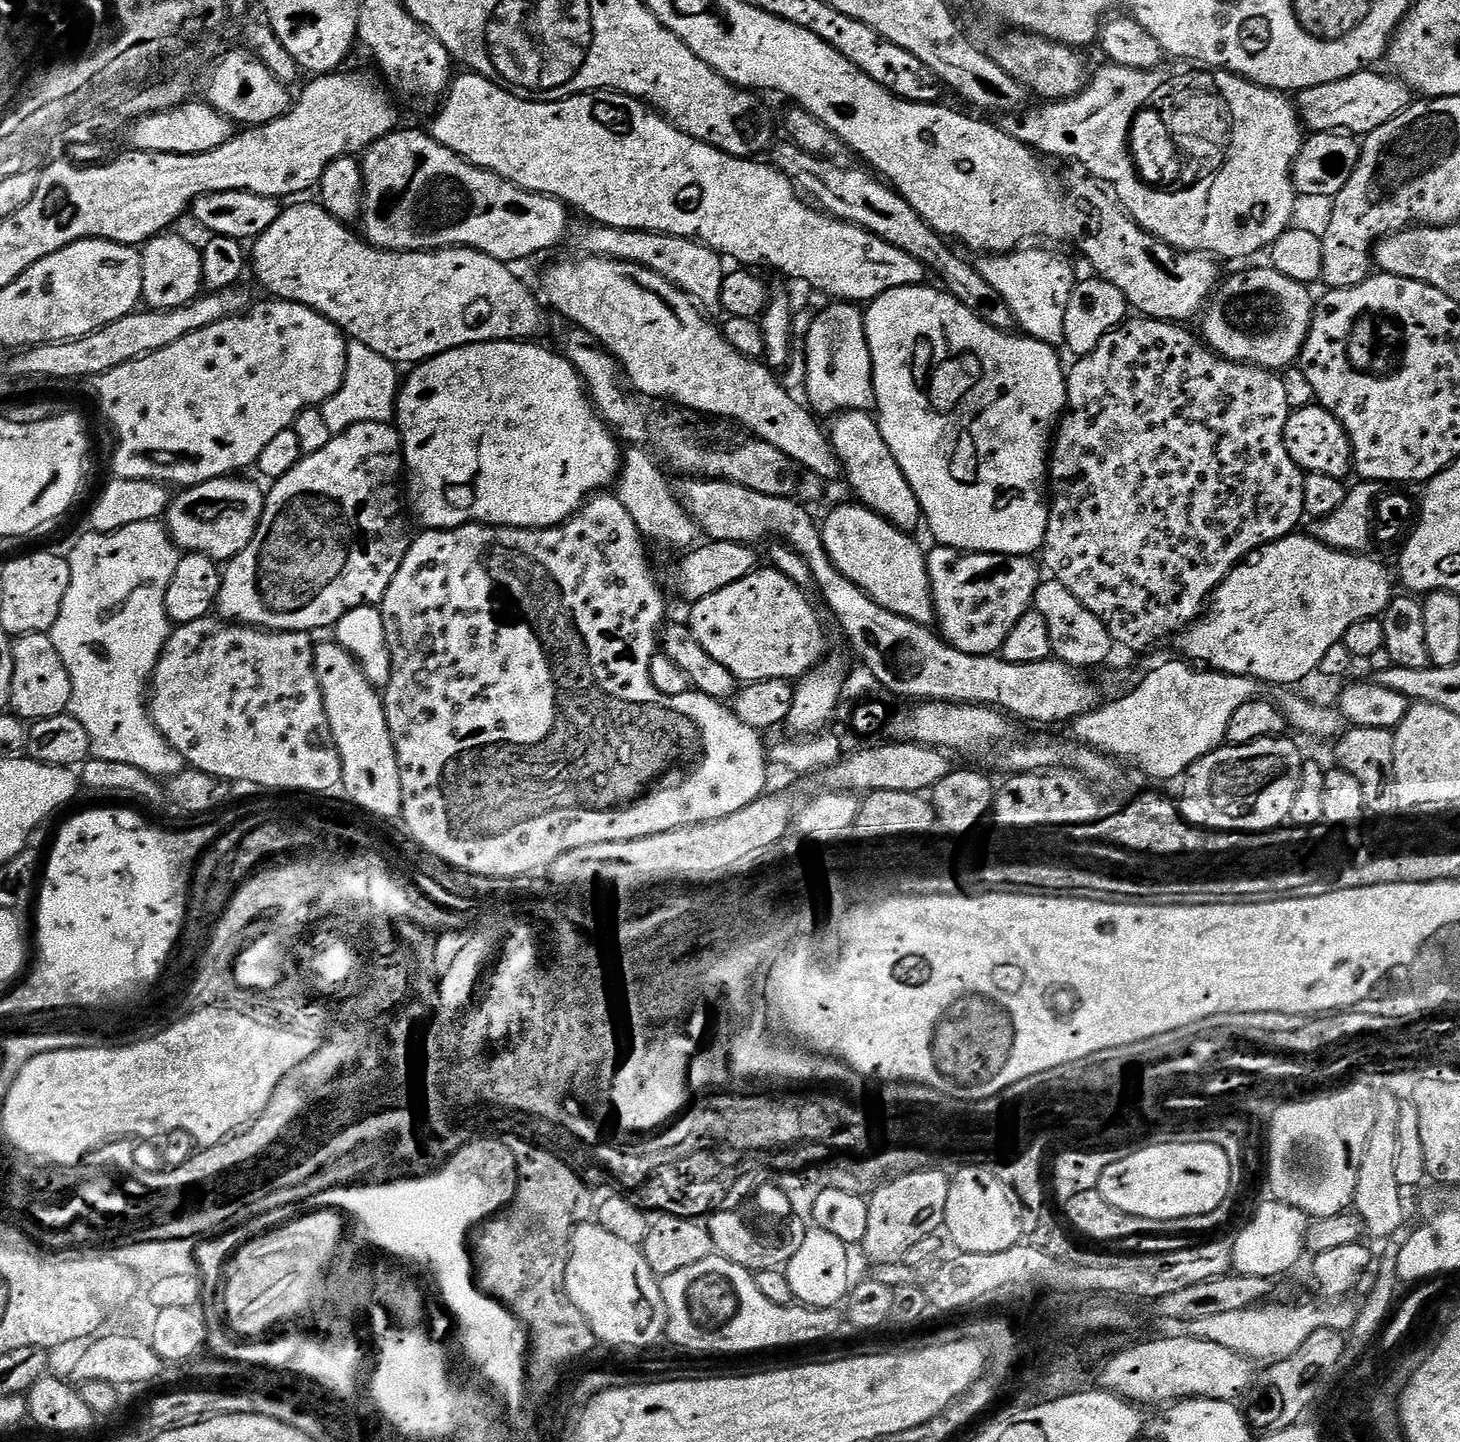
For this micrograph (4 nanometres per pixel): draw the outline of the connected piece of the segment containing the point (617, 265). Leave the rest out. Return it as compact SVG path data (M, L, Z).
M591 254L583 258L585 260L564 260L561 264L550 265L544 276L544 292L549 302L569 320L569 325L590 333L607 352L616 357L623 375L630 384L632 379L631 387L637 393L645 397L669 396L708 416L725 416L728 420L737 420L742 427L752 431L749 433L755 439L770 442L770 446L778 446L782 454L789 456L801 469L809 468L811 475L821 481L827 482L841 475L840 459L832 448L829 433L820 429L816 421L819 419L792 397L795 395L784 387L777 373L767 363L738 354L738 350L726 342L723 331L717 325L715 328L703 316L705 313L692 297L641 264L627 264L625 260L609 260L607 256Z

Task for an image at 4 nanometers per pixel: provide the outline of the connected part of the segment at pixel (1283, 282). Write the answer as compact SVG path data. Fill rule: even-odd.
M1271 266L1252 268L1249 272L1240 272L1227 280L1228 277L1217 287L1210 303L1203 309L1204 321L1201 322L1199 331L1204 343L1219 356L1225 356L1239 364L1253 364L1255 368L1269 370L1281 370L1280 368L1288 368L1291 364L1293 367L1299 361L1312 325L1314 296L1312 300L1308 293L1311 292L1309 285L1294 282L1294 278L1286 278L1286 274Z

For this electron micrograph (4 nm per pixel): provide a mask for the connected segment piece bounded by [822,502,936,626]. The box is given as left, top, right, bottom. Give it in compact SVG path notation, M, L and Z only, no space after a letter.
M859 502L851 503L834 509L825 520L822 520L824 545L834 566L838 566L838 570L842 570L842 574L847 580L854 582L866 595L874 598L874 602L878 602L878 606L882 606L902 618L910 618L925 626L931 625L936 618L936 607L932 601L932 583L928 573L928 558L925 549L920 549L912 541L913 537L909 533L894 527L890 521L883 520L878 513L871 512Z

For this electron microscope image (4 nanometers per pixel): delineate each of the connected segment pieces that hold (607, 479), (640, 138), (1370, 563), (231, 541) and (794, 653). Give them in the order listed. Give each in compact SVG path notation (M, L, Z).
M491 340L485 344L471 344L470 346L462 346L455 348L449 352L443 352L437 356L431 356L429 360L424 361L423 364L415 365L411 369L409 376L403 377L400 386L400 395L396 398L396 419L394 421L395 427L400 433L400 440L404 443L404 463L406 465L406 500L412 508L416 511L418 519L424 523L423 527L428 530L439 530L442 528L460 528L463 524L494 524L497 528L552 528L555 524L563 524L565 520L569 520L576 512L580 511L582 505L589 498L603 493L605 490L617 483L618 477L622 471L622 444L614 435L611 428L600 419L585 387L584 381L576 373L576 367L569 362L567 356L561 354L559 351L551 352L548 348L543 348L542 345L536 344L540 342L525 342L522 340Z
M464 74L468 76L457 75L453 79L446 95L443 97L442 103L439 105L440 113L436 116L436 121L433 122L432 128L430 127L430 135L433 136L442 146L446 146L451 152L457 152L460 157L464 160L468 160L471 164L477 164L480 168L485 168L488 172L496 172L502 178L506 178L512 184L517 184L519 188L524 188L528 192L537 192L543 196L552 196L555 200L560 200L564 204L567 204L569 209L575 210L576 208L580 212L585 212L586 215L592 219L597 225L606 228L626 228L629 232L660 232L664 236L686 236L693 240L699 240L701 244L705 244L708 248L713 248L714 251L720 253L721 257L729 258L728 256L733 256L737 260L737 265L740 266L756 266L752 264L765 264L768 268L773 268L776 272L781 272L784 276L789 276L792 280L805 280L812 288L817 288L820 292L825 292L826 295L832 296L828 298L835 298L840 302L871 302L876 299L877 296L886 294L886 290L891 288L901 288L902 286L914 286L915 284L924 284L926 278L926 269L922 262L918 262L918 258L914 258L910 254L906 254L906 250L898 250L898 246L894 246L890 242L886 242L882 238L878 238L872 232L865 232L864 229L858 227L856 224L848 224L844 220L838 220L828 215L827 212L821 210L819 207L813 206L807 199L802 198L801 193L798 191L795 184L793 184L792 179L789 178L784 172L780 172L771 163L765 162L765 164L759 164L761 161L756 158L745 158L743 156L732 156L729 152L722 151L721 148L715 148L712 144L707 144L701 140L695 140L690 134L686 134L682 130L678 130L674 127L671 122L665 120L655 108L644 103L643 100L636 100L632 96L628 96L624 92L613 92L611 90L605 90L602 92L590 92L587 94L581 94L579 96L568 96L564 100L555 100L554 102L534 102L533 100L523 100L518 98L513 94L512 91L506 88L498 87L493 80L488 80L485 76L478 76L475 74Z
M1312 534L1300 535L1283 536L1250 553L1247 560L1237 564L1236 569L1212 593L1200 619L1179 633L1181 657L1207 666L1211 671L1248 676L1265 685L1296 686L1292 684L1306 679L1311 672L1319 669L1330 646L1341 643L1346 630L1350 630L1354 622L1362 622L1362 618L1371 616L1379 617L1383 613L1394 599L1393 569L1391 572L1372 554L1344 552L1324 544Z
M240 478L208 480L183 489L166 513L166 527L177 548L185 553L201 552L217 562L233 560L254 538L264 513L265 489Z
M765 567L751 572L738 582L730 582L730 586L722 586L722 590L706 598L695 601L691 605L690 627L702 650L706 650L710 658L718 658L718 662L722 662L726 670L735 674L737 681L784 679L796 682L825 658L829 651L828 636L824 633L824 624L820 621L811 598L807 596L809 593L776 568Z

